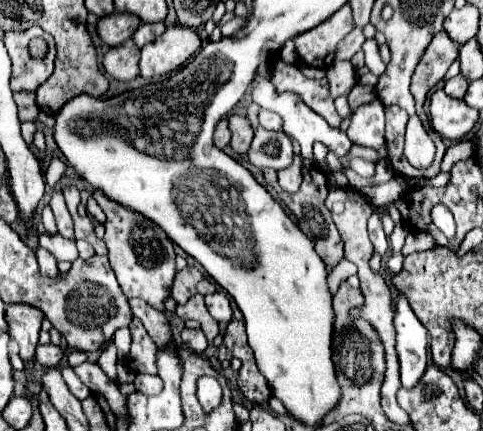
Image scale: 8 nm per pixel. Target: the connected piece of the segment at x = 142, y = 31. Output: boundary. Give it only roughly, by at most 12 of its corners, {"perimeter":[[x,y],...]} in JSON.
{"perimeter":[[141,24],[133,42],[143,48],[155,40],[153,26]]}

